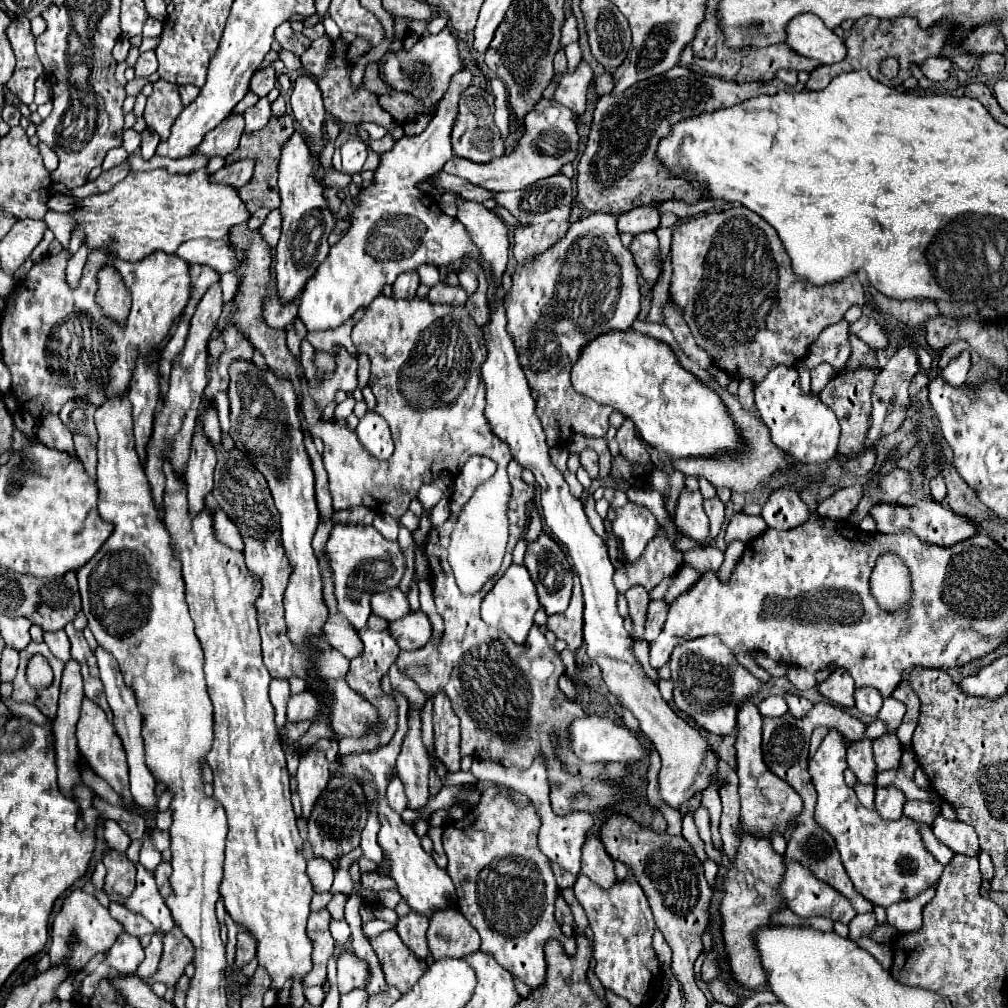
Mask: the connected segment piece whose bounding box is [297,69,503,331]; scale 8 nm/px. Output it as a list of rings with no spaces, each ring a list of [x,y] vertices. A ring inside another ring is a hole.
[[[463,69],[453,77],[451,89],[443,97],[443,103],[439,103],[427,129],[417,137],[401,137],[391,151],[381,155],[373,185],[361,189],[357,195],[351,229],[329,249],[327,259],[319,265],[319,273],[315,273],[303,291],[297,317],[307,331],[337,329],[359,309],[367,309],[383,293],[385,285],[393,285],[397,275],[415,271],[425,263],[445,267],[447,273],[459,273],[465,259],[473,259],[485,273],[489,293],[503,293],[463,225],[455,217],[445,215],[429,193],[417,189],[421,181],[427,181],[453,157],[451,129],[457,117],[457,101],[469,85],[471,73]]]

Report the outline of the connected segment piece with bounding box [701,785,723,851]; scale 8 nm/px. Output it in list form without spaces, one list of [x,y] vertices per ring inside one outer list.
[[[709,785],[707,793],[705,793],[703,799],[701,799],[701,805],[709,811],[709,821],[711,821],[711,841],[713,841],[713,847],[715,847],[717,851],[721,851],[721,847],[723,847],[723,841],[721,841],[721,835],[719,835],[721,799],[719,799],[717,785]]]

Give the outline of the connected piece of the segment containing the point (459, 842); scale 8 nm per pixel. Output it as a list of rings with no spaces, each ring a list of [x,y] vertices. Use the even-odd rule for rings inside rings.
[[[489,787],[483,791],[481,803],[473,809],[471,817],[465,817],[459,823],[449,823],[443,829],[443,849],[449,859],[447,873],[457,887],[459,911],[471,925],[475,925],[477,933],[481,935],[481,951],[493,955],[511,975],[521,979],[531,989],[537,989],[545,983],[547,963],[543,947],[549,939],[559,941],[567,955],[575,953],[575,939],[565,937],[561,933],[561,927],[553,915],[553,903],[559,895],[559,887],[551,873],[549,859],[543,853],[539,853],[537,847],[539,827],[541,821],[533,803],[521,807],[509,797],[505,789]]]

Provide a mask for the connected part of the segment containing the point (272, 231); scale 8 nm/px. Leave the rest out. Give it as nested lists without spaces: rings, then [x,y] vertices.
[[[273,209],[273,211],[267,215],[265,223],[259,227],[259,233],[261,233],[261,237],[265,239],[265,243],[267,243],[271,249],[277,245],[279,235],[281,235],[281,217],[279,217],[279,211],[277,211],[277,209]]]

